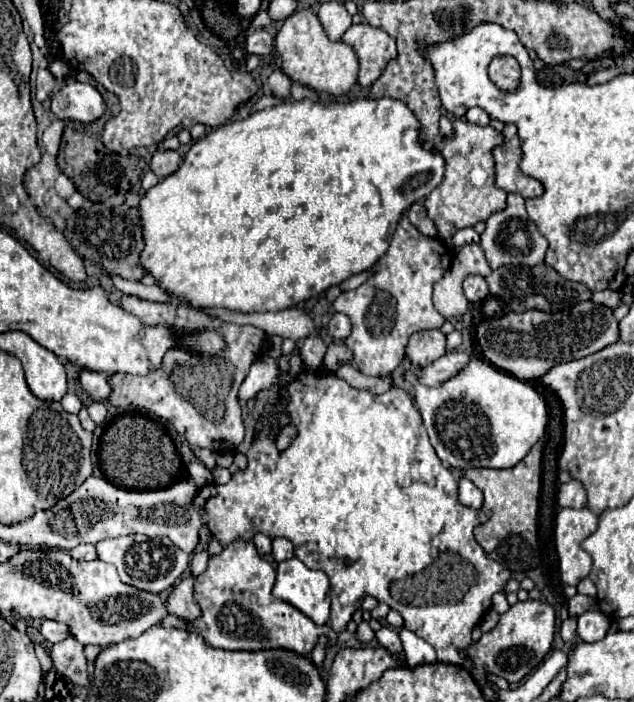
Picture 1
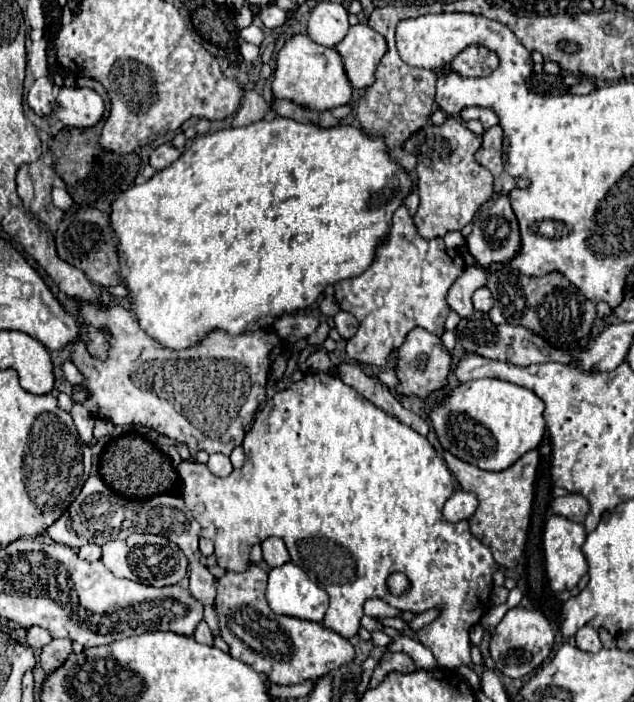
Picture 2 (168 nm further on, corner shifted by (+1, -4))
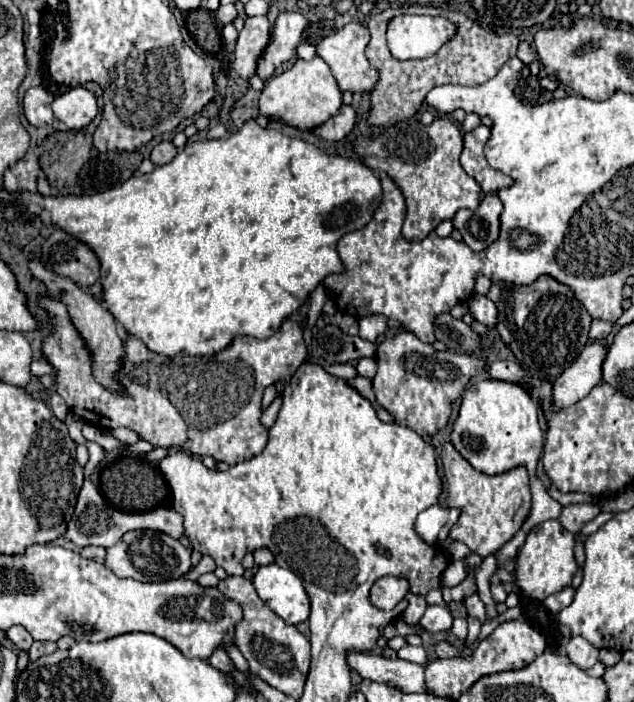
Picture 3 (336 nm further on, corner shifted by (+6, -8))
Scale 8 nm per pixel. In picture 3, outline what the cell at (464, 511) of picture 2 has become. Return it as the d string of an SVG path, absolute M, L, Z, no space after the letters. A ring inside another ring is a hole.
M434 505L416 517L414 531L418 533L418 537L424 543L428 543L432 547L444 547L444 541L450 533L452 525L458 521L458 515L460 515L458 509Z

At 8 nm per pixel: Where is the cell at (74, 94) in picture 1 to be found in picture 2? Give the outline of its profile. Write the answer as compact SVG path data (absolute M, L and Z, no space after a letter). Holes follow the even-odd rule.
M61 87L55 115L69 127L93 127L103 117L103 99L87 87Z

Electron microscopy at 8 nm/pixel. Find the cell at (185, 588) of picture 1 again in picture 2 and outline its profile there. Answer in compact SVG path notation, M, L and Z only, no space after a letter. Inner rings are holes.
M201 621L201 623L197 625L197 629L195 629L195 633L193 633L193 639L199 641L199 643L205 643L205 645L213 645L213 633L211 633L211 629L207 627L205 621Z

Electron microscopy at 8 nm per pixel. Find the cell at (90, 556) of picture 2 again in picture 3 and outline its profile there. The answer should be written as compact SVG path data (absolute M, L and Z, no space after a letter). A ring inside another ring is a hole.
M88 545L88 547L82 549L80 555L86 557L86 559L94 559L94 561L98 561L98 563L104 563L106 549L104 549L104 547L96 547L96 545Z

